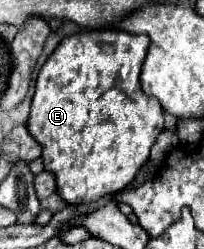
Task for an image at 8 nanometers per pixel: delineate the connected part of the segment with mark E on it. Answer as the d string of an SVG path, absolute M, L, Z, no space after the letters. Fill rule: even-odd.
M81 30L65 36L39 70L31 102L29 132L43 146L45 170L57 178L57 192L65 202L93 202L129 186L147 162L149 150L163 130L163 110L155 98L141 92L139 74L149 50L149 38L123 30Z

